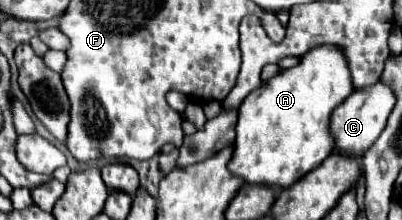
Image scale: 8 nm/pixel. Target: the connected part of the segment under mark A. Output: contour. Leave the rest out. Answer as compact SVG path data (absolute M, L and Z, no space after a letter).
M319 46L307 52L297 66L263 82L239 106L237 138L227 164L229 172L243 178L245 184L293 186L331 154L329 116L351 92L351 74L341 50L335 46Z

